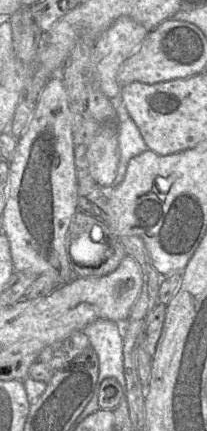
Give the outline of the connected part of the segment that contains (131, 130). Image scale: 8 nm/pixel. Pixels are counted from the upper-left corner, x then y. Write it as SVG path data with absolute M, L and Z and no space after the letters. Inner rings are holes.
M119 97L110 100L116 111L119 146L119 163L113 181L113 187L115 187L122 182L130 159L148 148L138 127L129 116L125 106L119 101Z

